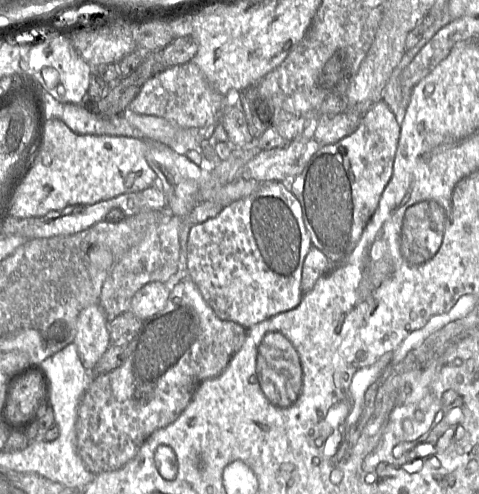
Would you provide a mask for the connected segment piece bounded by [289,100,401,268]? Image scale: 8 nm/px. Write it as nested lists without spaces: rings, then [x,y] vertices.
[[[379,100],[363,115],[358,127],[341,140],[321,145],[303,171],[289,182],[298,198],[312,245],[329,259],[332,268],[343,263],[357,246],[364,228],[375,213],[382,193],[391,179],[401,133],[401,124],[384,100]]]

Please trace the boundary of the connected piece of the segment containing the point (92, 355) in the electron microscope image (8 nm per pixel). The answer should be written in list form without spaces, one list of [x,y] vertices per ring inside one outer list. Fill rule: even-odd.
[[[99,302],[82,310],[77,320],[74,342],[87,371],[94,367],[110,346],[108,319]]]

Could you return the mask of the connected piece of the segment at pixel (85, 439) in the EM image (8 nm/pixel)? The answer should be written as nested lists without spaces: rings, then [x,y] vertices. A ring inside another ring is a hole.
[[[190,277],[171,285],[165,308],[145,320],[141,330],[128,344],[128,358],[124,364],[111,372],[94,375],[81,399],[77,419],[77,451],[93,475],[117,470],[133,459],[152,433],[180,416],[203,381],[225,370],[246,339],[248,329],[236,322],[220,319]]]

